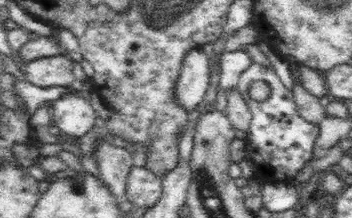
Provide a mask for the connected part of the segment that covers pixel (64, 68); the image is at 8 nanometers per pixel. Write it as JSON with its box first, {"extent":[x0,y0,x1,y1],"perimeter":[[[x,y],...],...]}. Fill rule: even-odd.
{"extent":[21,55,76,88],"perimeter":[[[65,55],[27,61],[21,67],[26,81],[40,88],[68,86],[76,80],[72,60]]]}

